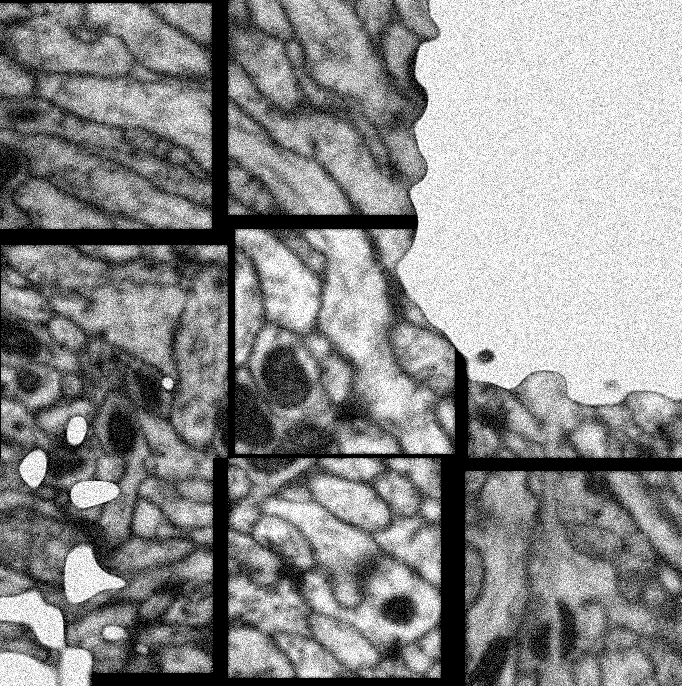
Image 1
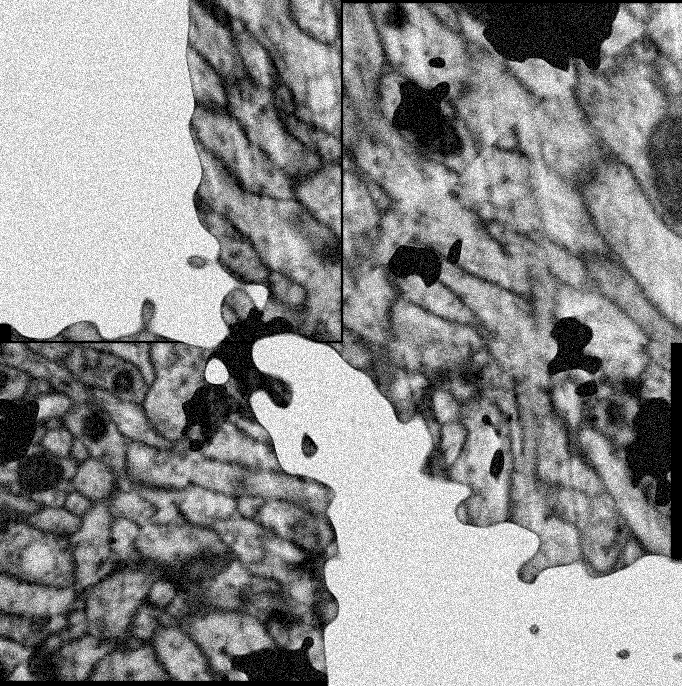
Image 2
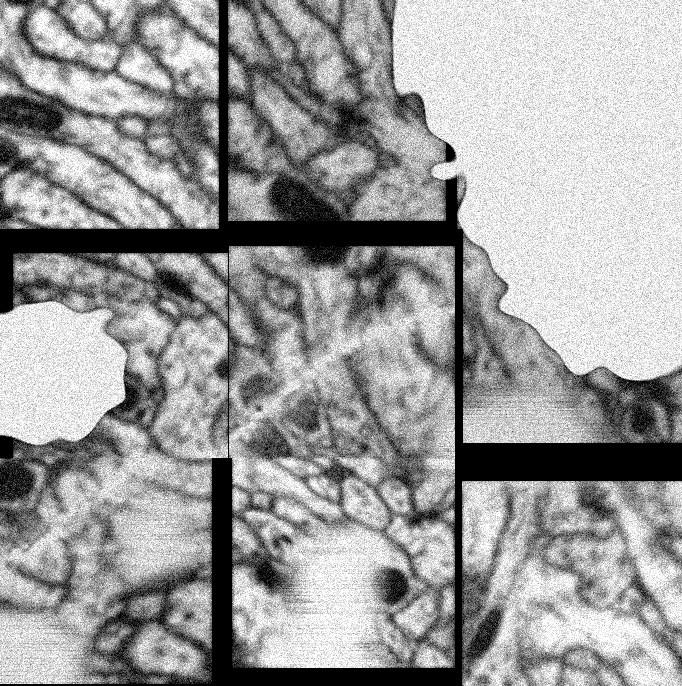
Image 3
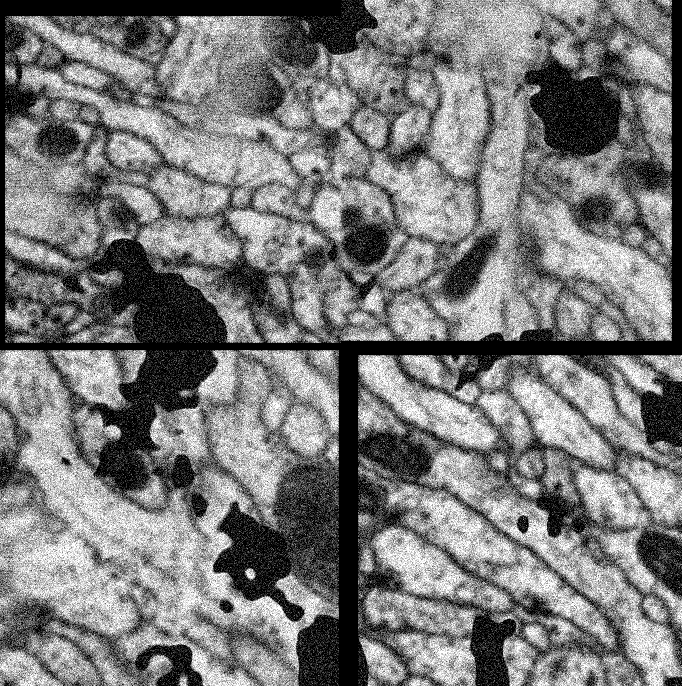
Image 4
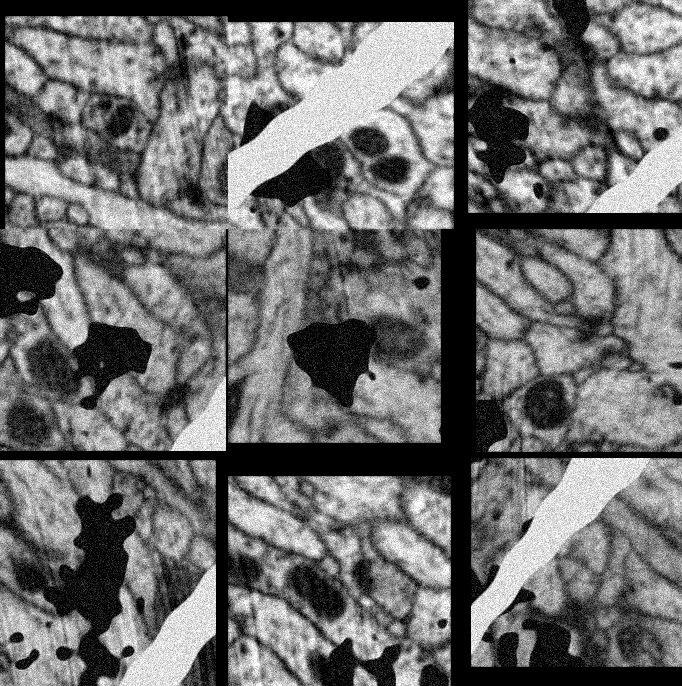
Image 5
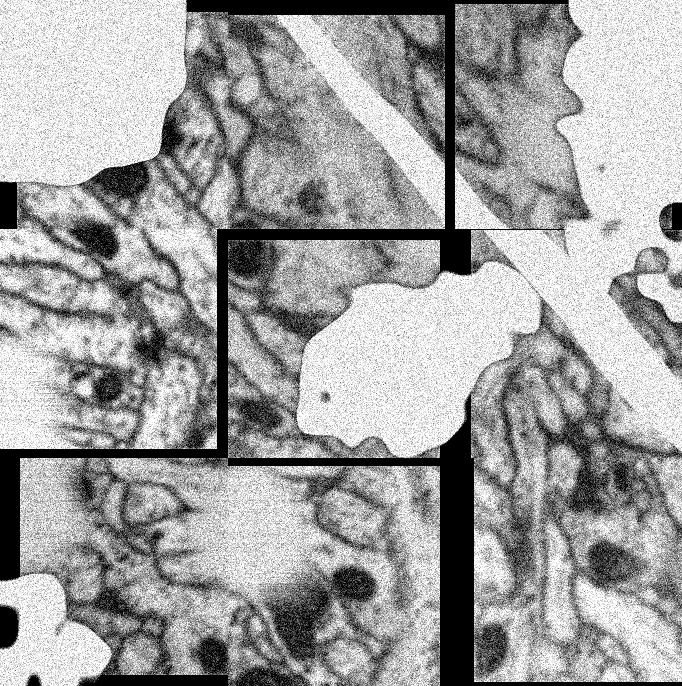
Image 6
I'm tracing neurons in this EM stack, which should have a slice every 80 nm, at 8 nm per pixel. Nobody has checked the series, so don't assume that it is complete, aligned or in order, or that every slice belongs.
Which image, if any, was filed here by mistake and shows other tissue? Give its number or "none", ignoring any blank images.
none

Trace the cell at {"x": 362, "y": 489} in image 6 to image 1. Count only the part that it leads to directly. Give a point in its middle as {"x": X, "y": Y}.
{"x": 398, "y": 493}

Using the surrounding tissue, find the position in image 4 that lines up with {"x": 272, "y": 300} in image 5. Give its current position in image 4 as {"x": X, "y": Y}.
{"x": 492, "y": 184}

